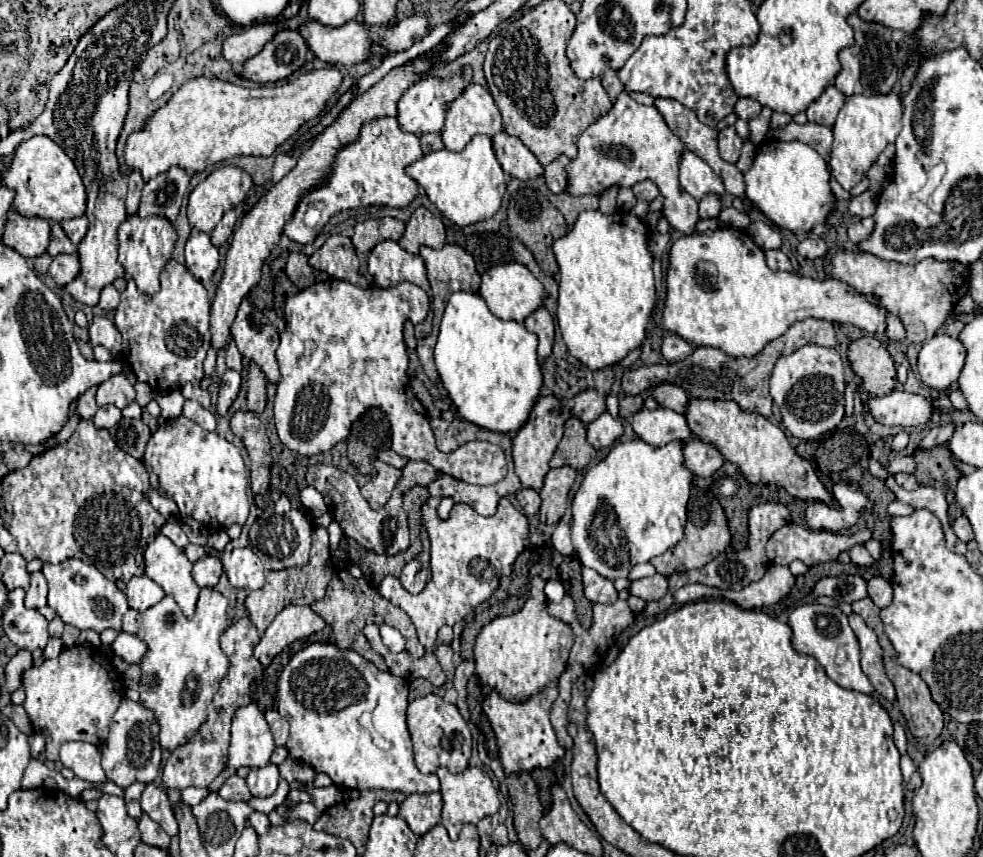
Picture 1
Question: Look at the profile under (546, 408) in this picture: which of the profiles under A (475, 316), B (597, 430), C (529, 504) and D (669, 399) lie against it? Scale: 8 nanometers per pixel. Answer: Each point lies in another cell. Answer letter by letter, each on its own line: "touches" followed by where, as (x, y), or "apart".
A: touches (529, 414)
B: apart
C: touches (531, 488)
D: apart

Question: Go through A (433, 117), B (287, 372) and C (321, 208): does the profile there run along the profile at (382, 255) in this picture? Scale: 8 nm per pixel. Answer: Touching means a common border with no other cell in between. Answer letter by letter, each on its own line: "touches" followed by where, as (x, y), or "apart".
A: apart
B: touches (402, 282)
C: apart

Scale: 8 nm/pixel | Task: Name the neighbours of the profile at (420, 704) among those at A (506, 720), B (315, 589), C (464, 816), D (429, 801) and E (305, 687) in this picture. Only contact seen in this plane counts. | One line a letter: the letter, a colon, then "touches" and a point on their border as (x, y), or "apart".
A: apart
B: apart
C: touches (450, 770)
D: apart
E: touches (412, 745)

